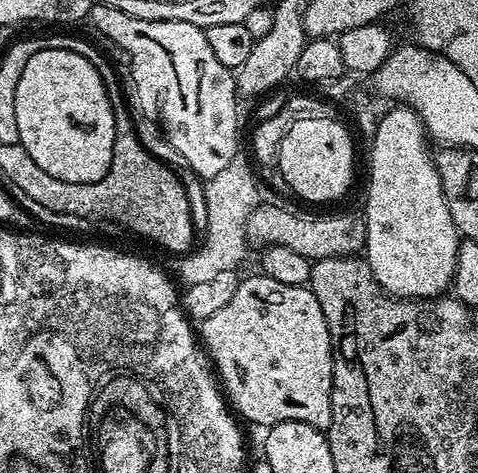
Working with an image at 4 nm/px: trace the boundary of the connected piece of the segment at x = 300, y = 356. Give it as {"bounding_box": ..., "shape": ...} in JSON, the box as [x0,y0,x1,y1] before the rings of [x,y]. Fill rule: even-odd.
{"bounding_box":[198,275,332,431],"shape":[[[263,275],[255,276],[244,277],[230,303],[199,322],[198,337],[214,366],[215,376],[231,408],[245,422],[271,427],[297,421],[327,431],[332,418],[332,340],[326,315],[322,315],[322,307],[318,307],[318,299],[314,299],[311,289],[278,283],[278,279]]]}

